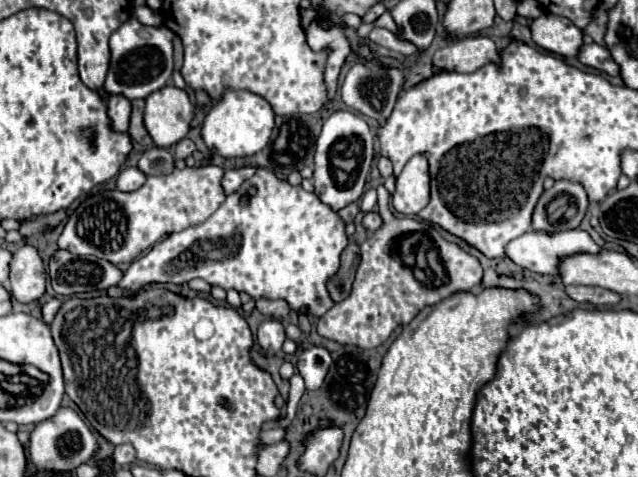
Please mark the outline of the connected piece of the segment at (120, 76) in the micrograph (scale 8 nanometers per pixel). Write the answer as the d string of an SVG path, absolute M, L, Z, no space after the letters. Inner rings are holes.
M135 17L125 21L109 39L111 63L105 79L105 95L123 95L127 99L145 99L149 93L167 85L173 73L173 33L167 27L147 27Z

